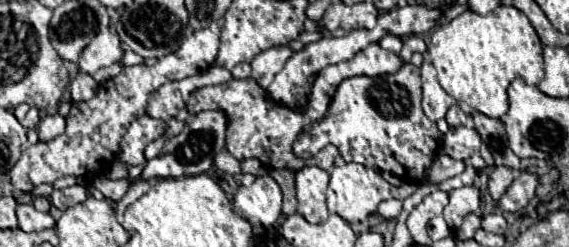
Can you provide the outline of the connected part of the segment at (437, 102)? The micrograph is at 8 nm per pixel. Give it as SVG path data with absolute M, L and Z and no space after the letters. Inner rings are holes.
M426 61L420 69L422 69L422 89L424 89L422 109L430 121L440 121L456 101L440 87L436 79L436 69L430 61Z

